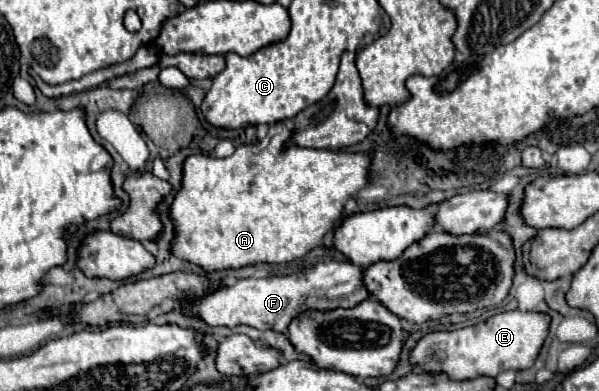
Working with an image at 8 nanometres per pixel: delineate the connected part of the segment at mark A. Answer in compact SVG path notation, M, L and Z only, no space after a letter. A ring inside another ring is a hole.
M276 123L262 141L254 145L240 145L230 157L186 157L182 165L180 189L170 203L170 219L174 223L170 251L174 257L186 259L204 271L224 271L256 263L290 263L322 243L322 237L330 233L342 217L344 203L366 187L370 155L304 147L288 147L282 151L288 137L290 129L284 123Z

